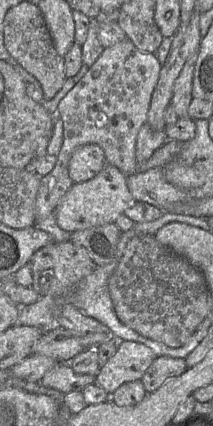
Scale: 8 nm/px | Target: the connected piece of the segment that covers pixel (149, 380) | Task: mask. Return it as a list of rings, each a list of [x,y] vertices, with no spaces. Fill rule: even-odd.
[[[160,356],[152,362],[140,381],[148,395],[155,392],[168,380],[183,374],[187,369],[183,358]]]

